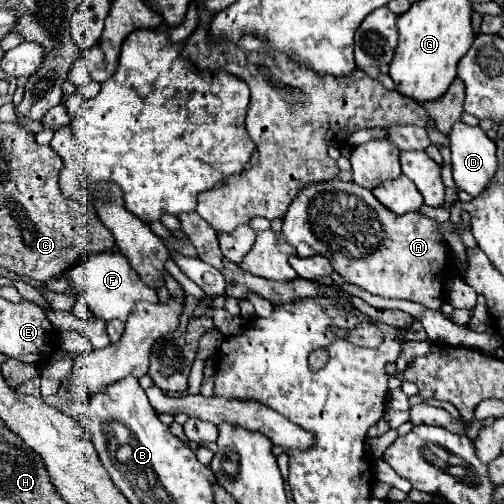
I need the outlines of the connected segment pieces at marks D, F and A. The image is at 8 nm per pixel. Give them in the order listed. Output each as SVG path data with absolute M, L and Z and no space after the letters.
M456 123L452 131L448 133L450 139L450 151L452 151L452 175L456 181L456 187L470 193L472 197L480 195L484 187L492 181L492 175L496 173L496 145L488 139L488 135L482 131L482 127L470 127L466 123Z
M102 251L102 253L90 253L86 257L86 287L84 287L84 299L90 305L92 313L96 317L102 317L106 321L110 319L122 319L126 321L130 311L138 301L152 301L158 303L156 291L148 287L142 277L130 267L128 259L120 255L118 251Z
M338 179L324 181L324 183L312 183L300 195L292 201L288 207L288 213L284 217L282 233L288 239L290 245L296 247L296 253L300 257L310 255L324 255L330 259L334 271L344 277L344 281L354 283L372 295L390 297L390 299L408 299L414 303L420 303L428 309L440 311L444 303L444 291L442 291L442 279L448 265L448 245L440 237L440 229L456 231L460 233L460 225L454 229L450 221L440 227L436 221L420 215L420 213L406 213L396 215L390 209L386 209L372 191L356 185L356 183L344 183Z

